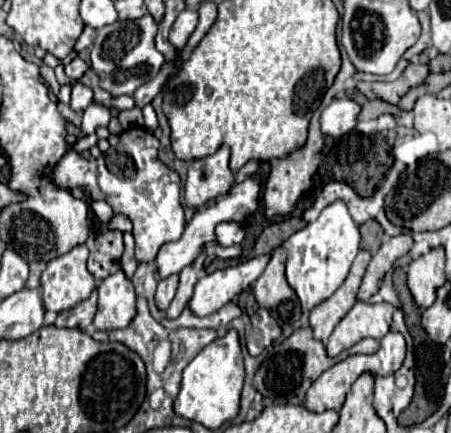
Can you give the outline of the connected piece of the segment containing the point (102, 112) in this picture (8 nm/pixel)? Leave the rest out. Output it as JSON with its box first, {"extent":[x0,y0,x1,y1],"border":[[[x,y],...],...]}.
{"extent":[81,103,110,139],"border":[[[90,103],[86,107],[86,111],[84,111],[84,119],[82,119],[81,123],[81,139],[86,135],[90,135],[90,133],[94,133],[94,129],[100,127],[100,125],[106,127],[108,121],[110,121],[110,111],[104,105]]]}

